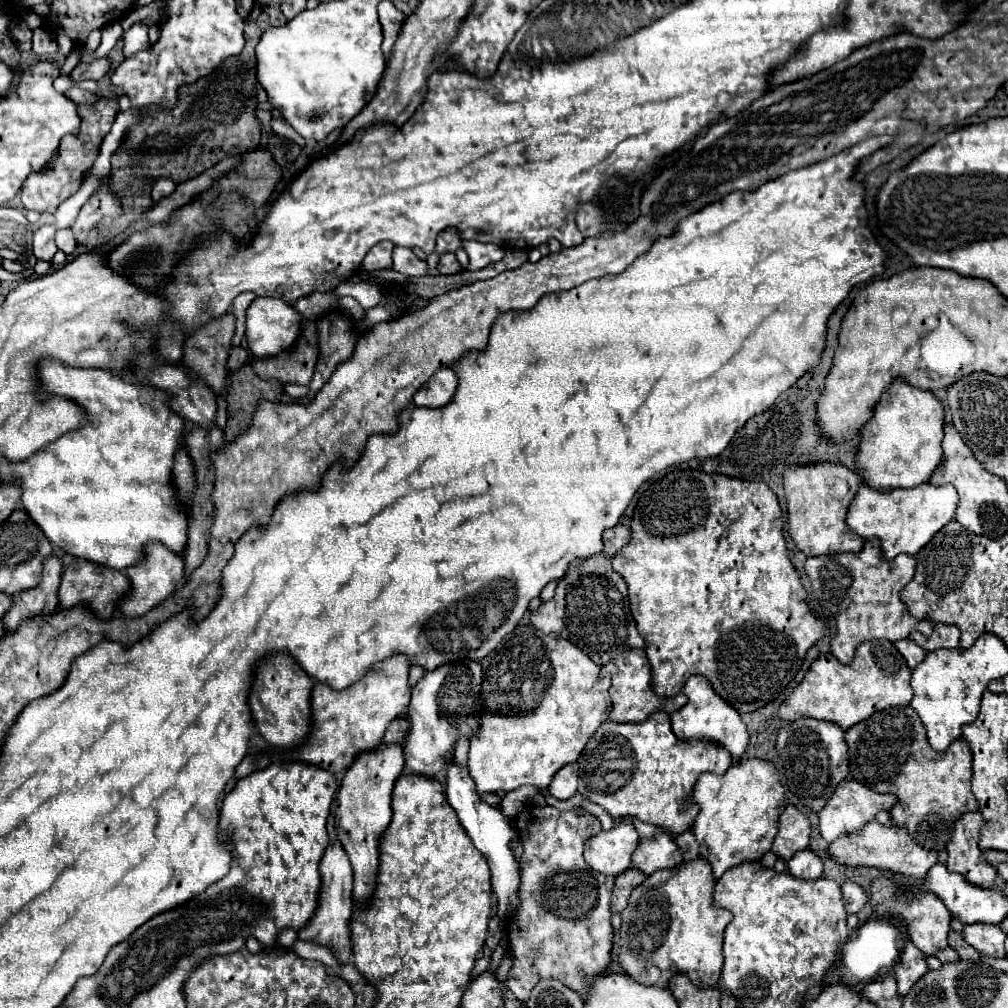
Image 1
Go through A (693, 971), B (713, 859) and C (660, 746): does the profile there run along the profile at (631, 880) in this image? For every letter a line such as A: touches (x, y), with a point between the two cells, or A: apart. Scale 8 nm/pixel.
A: touches (630, 893)
B: apart
C: apart

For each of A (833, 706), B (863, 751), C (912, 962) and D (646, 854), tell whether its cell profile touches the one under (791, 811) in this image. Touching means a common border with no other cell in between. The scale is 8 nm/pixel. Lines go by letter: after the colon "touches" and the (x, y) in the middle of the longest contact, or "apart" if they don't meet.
A: apart
B: apart
C: apart
D: apart

